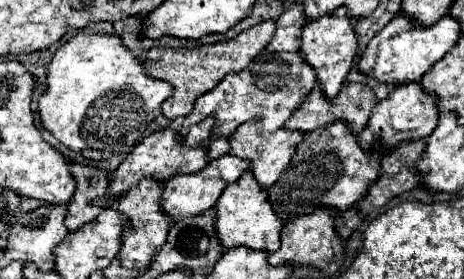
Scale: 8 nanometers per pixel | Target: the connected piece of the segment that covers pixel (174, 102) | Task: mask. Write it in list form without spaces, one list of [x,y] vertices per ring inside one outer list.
[[[266,20],[262,24],[256,24],[242,34],[238,34],[234,40],[220,42],[220,44],[206,44],[190,50],[172,50],[172,48],[150,48],[146,52],[144,60],[144,72],[156,80],[166,80],[174,86],[174,92],[164,104],[162,104],[162,114],[170,120],[188,116],[192,112],[192,106],[198,96],[210,92],[226,74],[236,74],[244,70],[256,56],[260,56],[270,38],[274,36],[276,24],[272,20]]]

